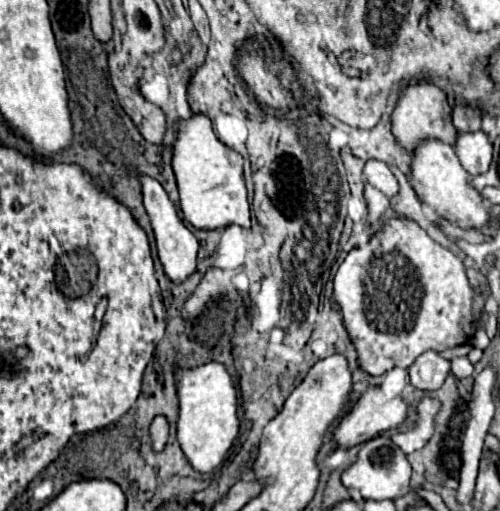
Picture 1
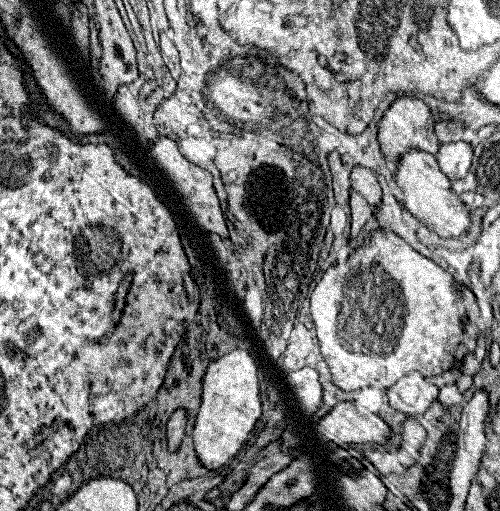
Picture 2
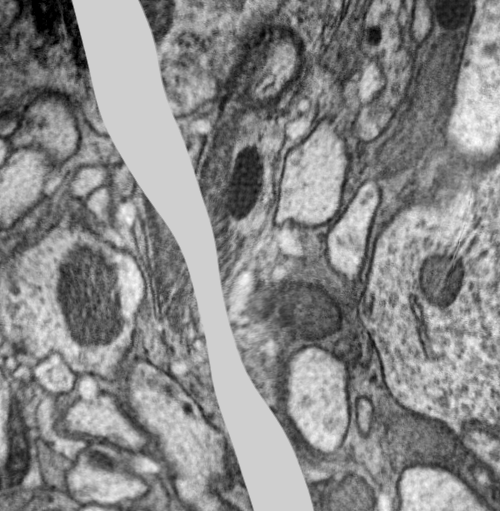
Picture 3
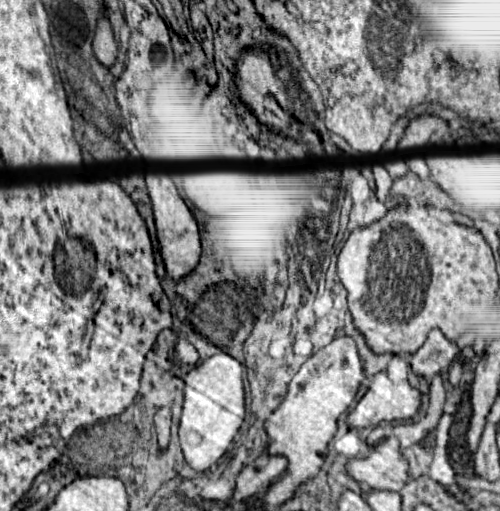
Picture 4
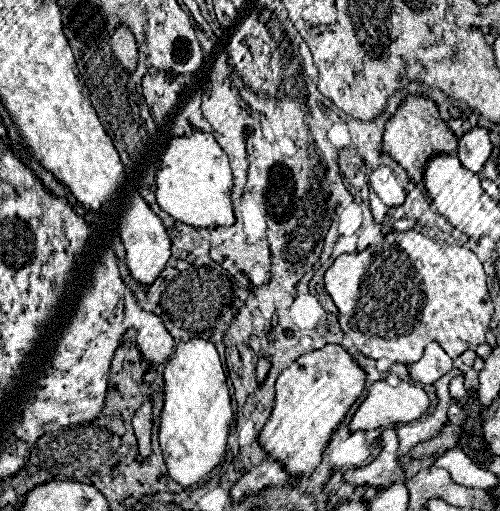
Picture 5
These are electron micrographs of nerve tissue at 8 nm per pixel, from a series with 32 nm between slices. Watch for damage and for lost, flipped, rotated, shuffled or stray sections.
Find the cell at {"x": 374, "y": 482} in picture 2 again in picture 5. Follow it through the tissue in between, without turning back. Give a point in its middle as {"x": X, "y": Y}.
{"x": 383, "y": 472}

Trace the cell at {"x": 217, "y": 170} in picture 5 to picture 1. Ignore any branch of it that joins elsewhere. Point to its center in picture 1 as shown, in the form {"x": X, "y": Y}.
{"x": 212, "y": 191}

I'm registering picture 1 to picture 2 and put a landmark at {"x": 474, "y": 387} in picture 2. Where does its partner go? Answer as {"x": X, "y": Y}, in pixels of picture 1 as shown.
{"x": 485, "y": 360}

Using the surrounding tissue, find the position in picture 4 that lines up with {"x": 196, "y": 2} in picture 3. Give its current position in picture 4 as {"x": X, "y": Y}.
{"x": 342, "y": 29}

